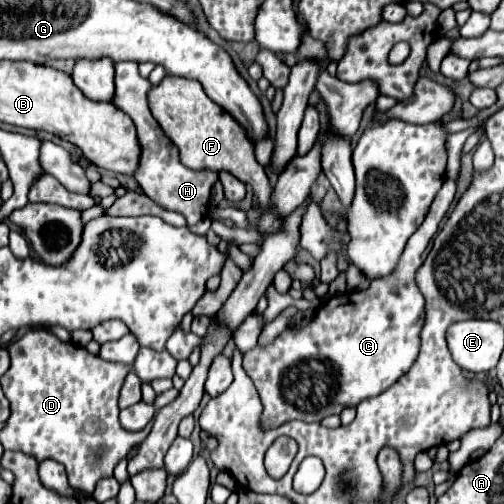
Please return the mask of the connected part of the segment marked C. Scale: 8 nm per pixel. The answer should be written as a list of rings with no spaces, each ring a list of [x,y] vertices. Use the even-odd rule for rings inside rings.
[[[445,180],[443,188],[439,190],[439,196],[435,196],[431,204],[427,220],[423,220],[419,230],[411,236],[397,262],[397,268],[389,276],[375,278],[371,286],[363,292],[345,292],[329,298],[317,308],[311,326],[303,330],[285,330],[267,348],[255,346],[243,356],[243,368],[253,380],[265,408],[263,410],[265,428],[281,426],[287,420],[321,422],[325,416],[341,414],[345,408],[357,406],[361,400],[377,396],[379,392],[387,390],[407,372],[407,368],[413,366],[415,358],[419,356],[419,348],[421,348],[419,334],[425,324],[425,296],[421,294],[415,282],[415,274],[423,264],[421,254],[427,248],[429,240],[435,236],[439,222],[449,210],[453,198],[455,198],[455,182]]]

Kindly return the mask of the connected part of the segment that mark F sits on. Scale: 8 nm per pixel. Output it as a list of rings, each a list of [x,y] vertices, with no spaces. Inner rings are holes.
[[[167,74],[157,86],[149,90],[147,98],[155,120],[159,122],[163,132],[173,140],[173,144],[179,148],[183,164],[187,164],[189,168],[215,168],[217,172],[229,170],[243,184],[251,184],[255,192],[253,208],[263,208],[263,216],[257,222],[259,230],[263,234],[275,234],[283,230],[287,216],[281,216],[271,206],[273,188],[265,174],[265,168],[257,164],[253,156],[251,140],[247,140],[247,134],[243,132],[243,128],[239,128],[239,124],[233,120],[231,114],[227,114],[223,108],[219,108],[215,102],[211,102],[205,96],[205,90],[197,80],[177,78]]]

